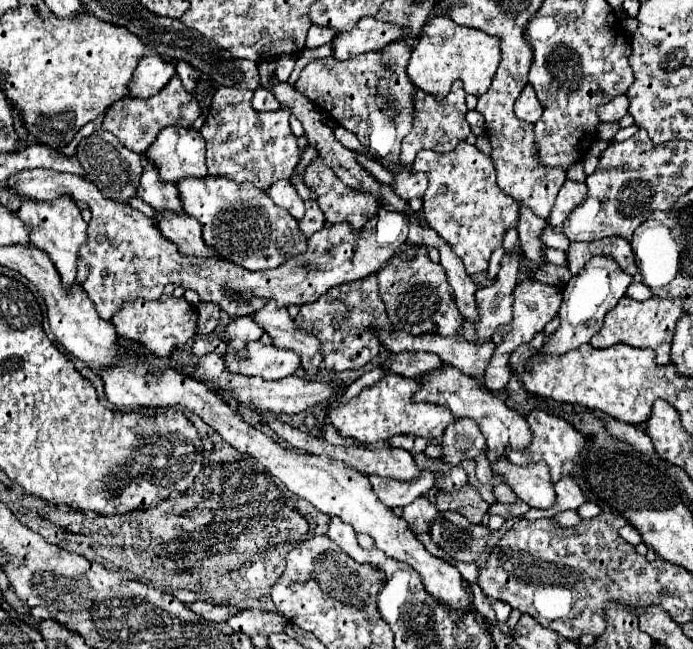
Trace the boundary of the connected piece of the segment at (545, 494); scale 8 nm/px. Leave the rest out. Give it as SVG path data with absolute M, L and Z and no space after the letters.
M489 453L489 461L493 461L493 469L505 473L507 485L517 493L521 501L529 507L549 509L555 505L557 495L551 483L551 473L545 463L537 465L513 465L507 459L497 459L495 453Z

